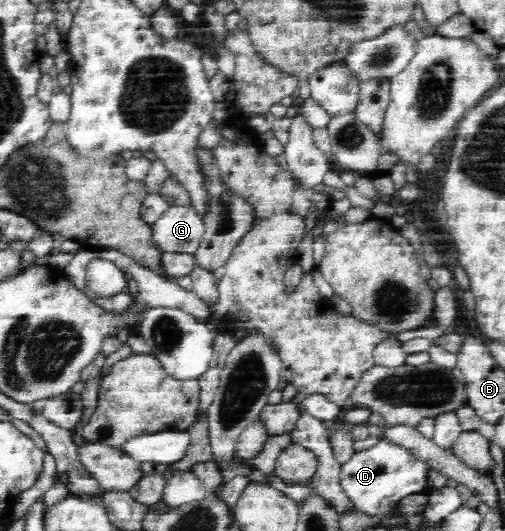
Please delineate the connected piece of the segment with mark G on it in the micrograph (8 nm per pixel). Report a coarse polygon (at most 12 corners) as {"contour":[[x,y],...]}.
{"contour":[[171,206],[151,229],[160,252],[194,255],[202,217]]}

